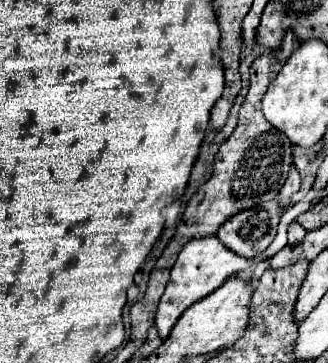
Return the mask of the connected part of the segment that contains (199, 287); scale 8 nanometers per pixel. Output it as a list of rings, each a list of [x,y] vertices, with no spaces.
[[[208,235],[202,237],[200,241],[190,241],[184,245],[184,249],[178,255],[176,265],[172,267],[172,275],[170,281],[166,285],[166,291],[158,303],[158,311],[156,311],[156,329],[160,333],[162,339],[168,337],[168,333],[172,331],[174,323],[178,321],[178,317],[196,301],[204,299],[206,295],[214,293],[230,275],[234,275],[236,271],[242,271],[250,265],[252,261],[246,257],[240,257],[236,253],[232,253],[228,247],[224,247],[220,243],[220,239],[216,235]]]

